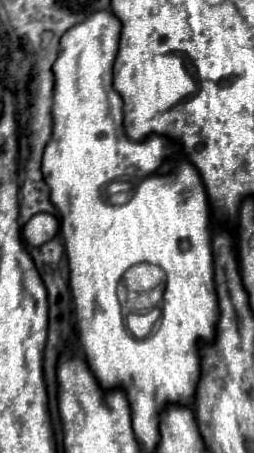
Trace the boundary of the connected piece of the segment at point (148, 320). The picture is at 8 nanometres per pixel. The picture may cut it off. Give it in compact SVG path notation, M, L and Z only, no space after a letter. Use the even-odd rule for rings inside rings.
M156 306L156 308L152 308L152 310L146 312L146 314L134 314L134 312L128 314L126 324L128 324L130 332L132 332L136 338L140 338L140 334L150 334L150 330L152 330L154 322L158 320L158 316L160 316L160 308Z

